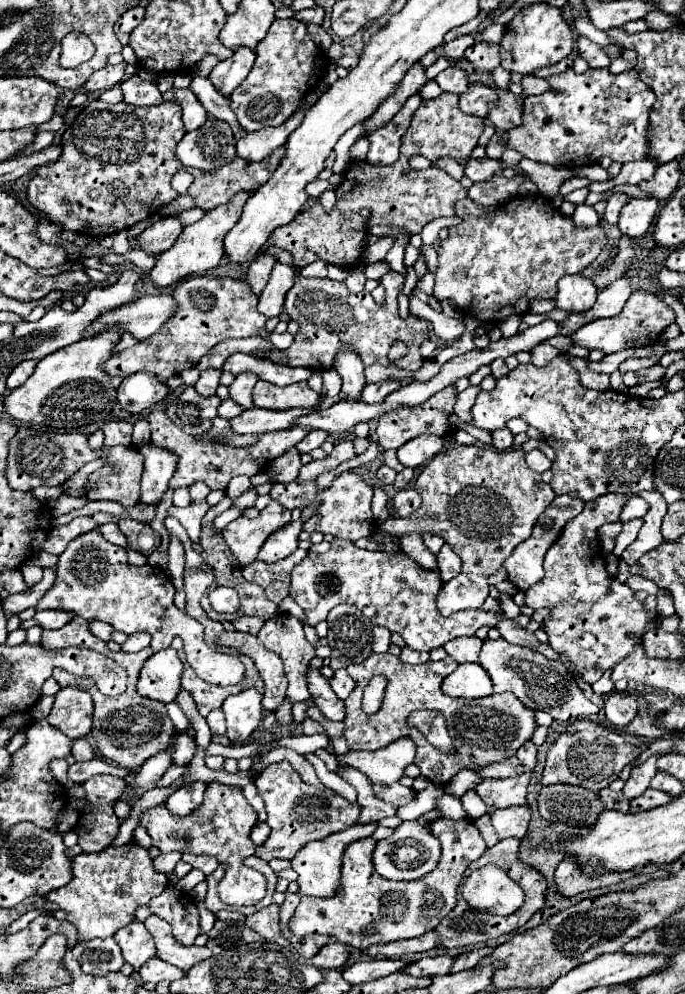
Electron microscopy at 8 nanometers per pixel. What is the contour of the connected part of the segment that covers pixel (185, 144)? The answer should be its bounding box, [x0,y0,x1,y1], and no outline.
[175,119,237,173]

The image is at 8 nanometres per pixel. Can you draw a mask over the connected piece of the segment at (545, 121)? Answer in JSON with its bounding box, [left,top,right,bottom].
[487,69,655,169]

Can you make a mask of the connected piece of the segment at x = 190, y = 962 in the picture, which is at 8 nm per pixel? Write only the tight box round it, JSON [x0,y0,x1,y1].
[145,915,211,969]

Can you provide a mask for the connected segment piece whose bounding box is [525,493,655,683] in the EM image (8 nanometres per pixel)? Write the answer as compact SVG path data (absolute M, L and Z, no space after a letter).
M609 493L585 503L583 511L563 527L559 539L547 551L543 563L545 577L525 593L527 607L547 607L551 611L545 619L549 645L567 657L575 665L577 675L587 683L595 683L607 669L613 669L621 659L631 655L641 643L647 623L655 621L633 589L607 575L605 557L597 541L597 529L603 523L619 521L625 501L625 495Z

